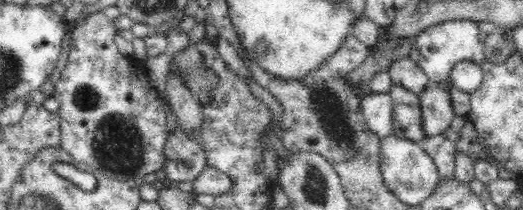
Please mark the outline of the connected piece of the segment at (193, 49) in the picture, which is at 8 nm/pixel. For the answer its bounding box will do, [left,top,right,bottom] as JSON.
[169,42,218,106]

